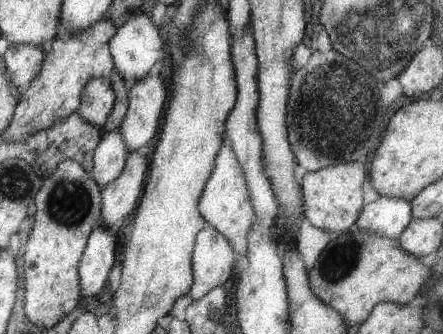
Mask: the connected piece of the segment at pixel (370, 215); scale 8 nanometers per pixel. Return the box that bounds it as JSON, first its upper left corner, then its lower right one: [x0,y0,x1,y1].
[357,196,413,240]

